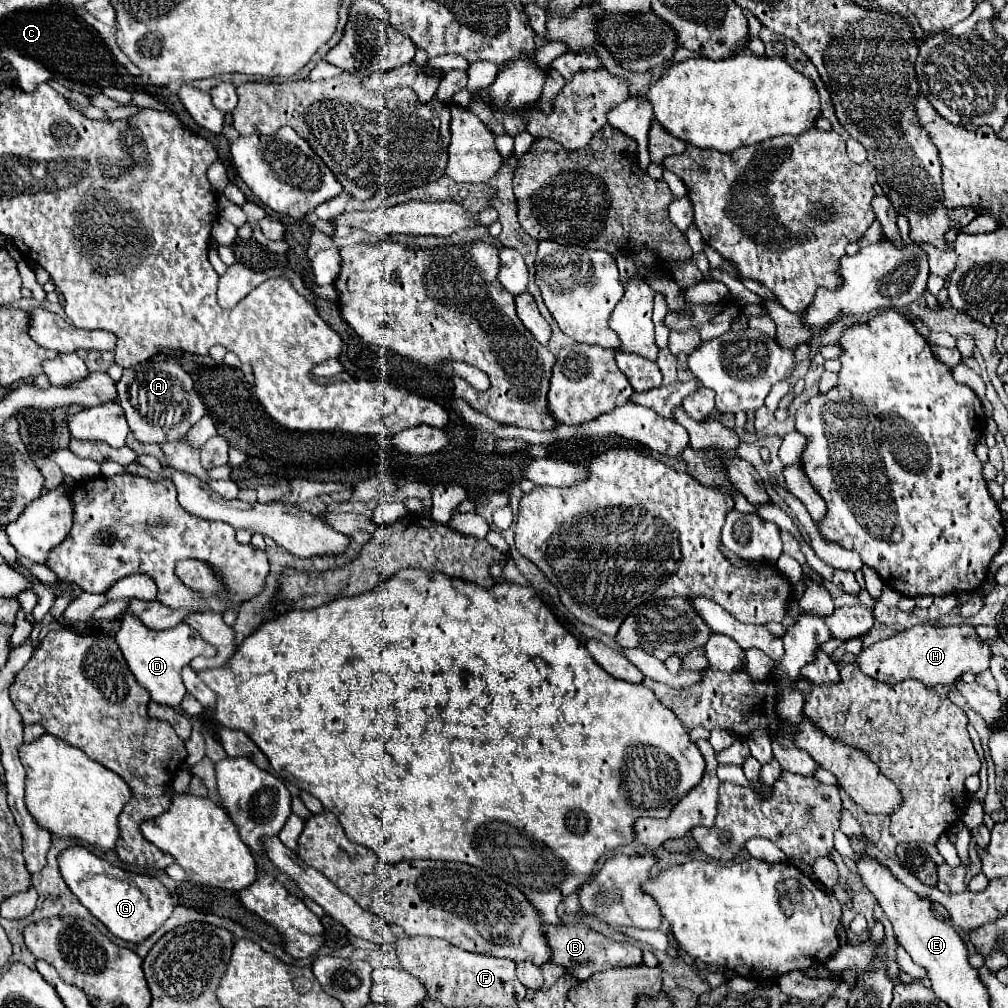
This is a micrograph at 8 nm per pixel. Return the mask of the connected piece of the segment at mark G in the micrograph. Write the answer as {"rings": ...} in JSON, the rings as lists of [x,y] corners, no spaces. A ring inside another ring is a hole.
{"rings":[[[73,845],[59,855],[59,869],[77,899],[119,939],[127,943],[141,943],[153,935],[173,913],[173,899],[165,887],[149,877],[139,873],[123,871],[99,857],[95,857],[85,847]]]}

